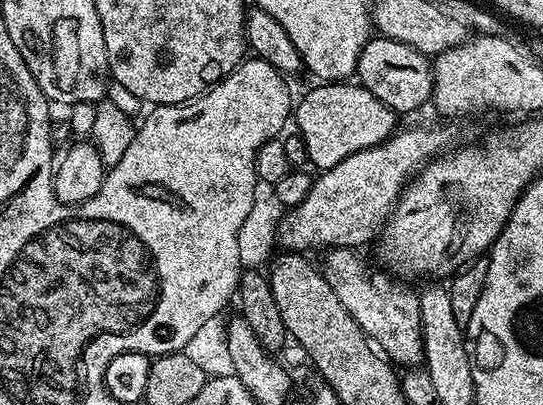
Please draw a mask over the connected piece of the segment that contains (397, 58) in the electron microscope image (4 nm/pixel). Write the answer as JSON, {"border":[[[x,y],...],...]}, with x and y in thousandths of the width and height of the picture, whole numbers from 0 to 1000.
{"border":[[[702,86],[683,89],[670,126],[663,126],[656,190],[672,220],[685,225],[685,235],[700,244],[700,254],[707,254],[733,284],[773,267],[783,249],[786,257],[799,225],[799,165],[794,143],[751,116],[751,106],[737,106]]]}

